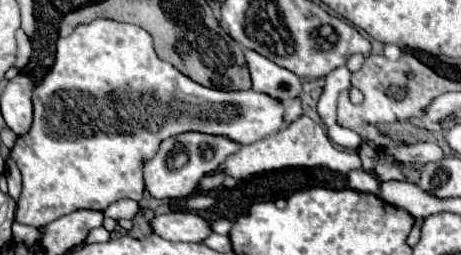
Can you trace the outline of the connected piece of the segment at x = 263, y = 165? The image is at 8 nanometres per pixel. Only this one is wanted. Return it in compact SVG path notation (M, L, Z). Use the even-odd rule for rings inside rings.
M300 115L296 121L292 121L278 133L264 137L262 141L256 141L252 145L242 145L238 153L230 155L222 165L218 165L218 169L210 171L208 175L214 175L216 171L224 171L234 179L246 179L256 173L286 169L286 167L326 167L336 173L348 173L352 169L362 169L362 161L358 153L346 153L336 149L316 121L312 121L306 115Z

